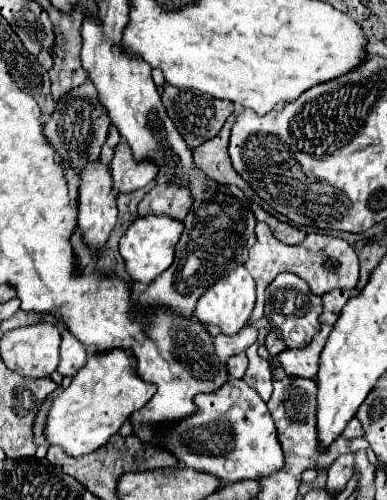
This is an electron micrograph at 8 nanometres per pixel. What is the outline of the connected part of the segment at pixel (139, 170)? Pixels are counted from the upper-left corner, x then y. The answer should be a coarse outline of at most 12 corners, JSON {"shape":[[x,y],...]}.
{"shape":[[126,141],[116,145],[110,169],[114,189],[130,193],[154,181],[158,165],[136,161]]}

